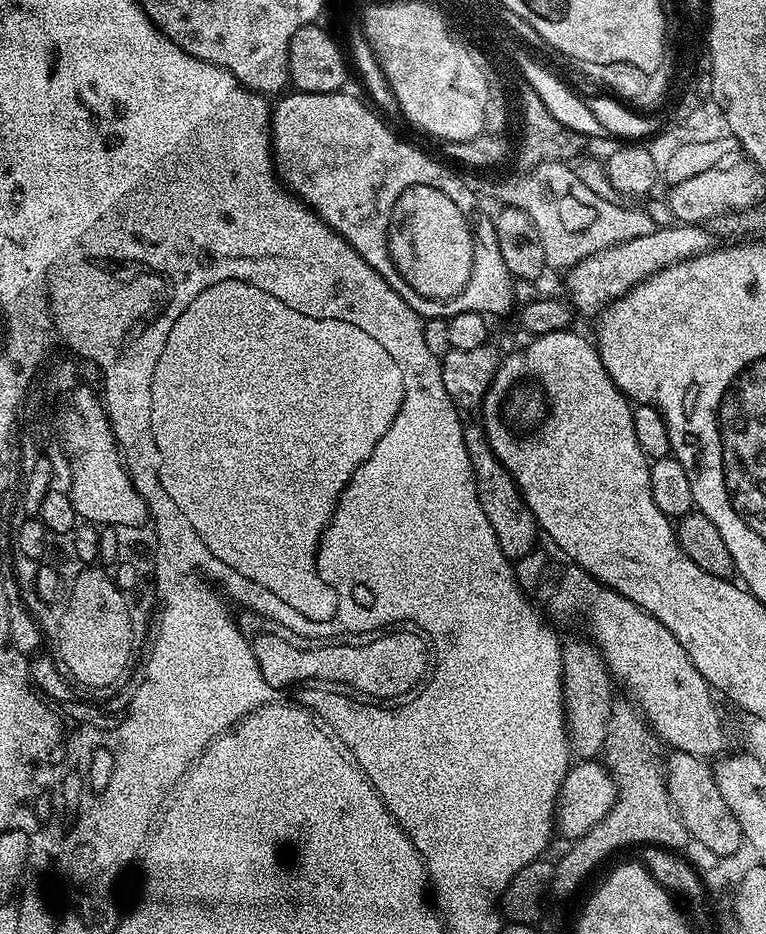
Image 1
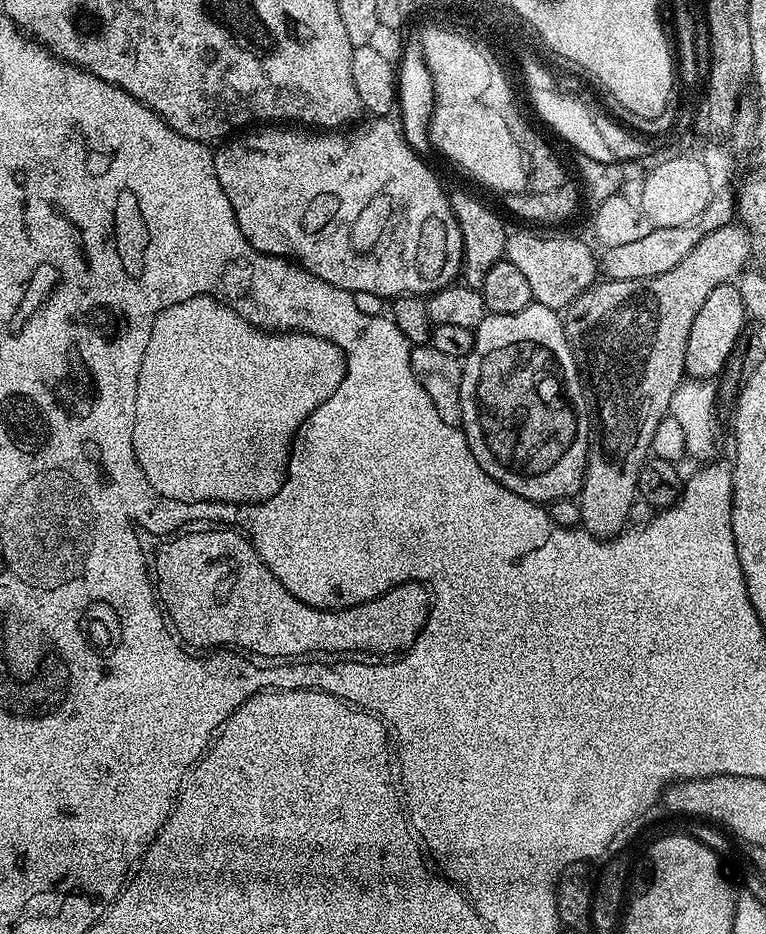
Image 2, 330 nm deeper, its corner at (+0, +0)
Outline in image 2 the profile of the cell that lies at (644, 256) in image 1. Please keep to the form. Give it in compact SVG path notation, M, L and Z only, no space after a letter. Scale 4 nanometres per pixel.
M513 231L508 238L506 259L514 262L532 291L535 303L563 310L576 296L588 291L598 280L598 260L586 245L572 236L531 236Z

